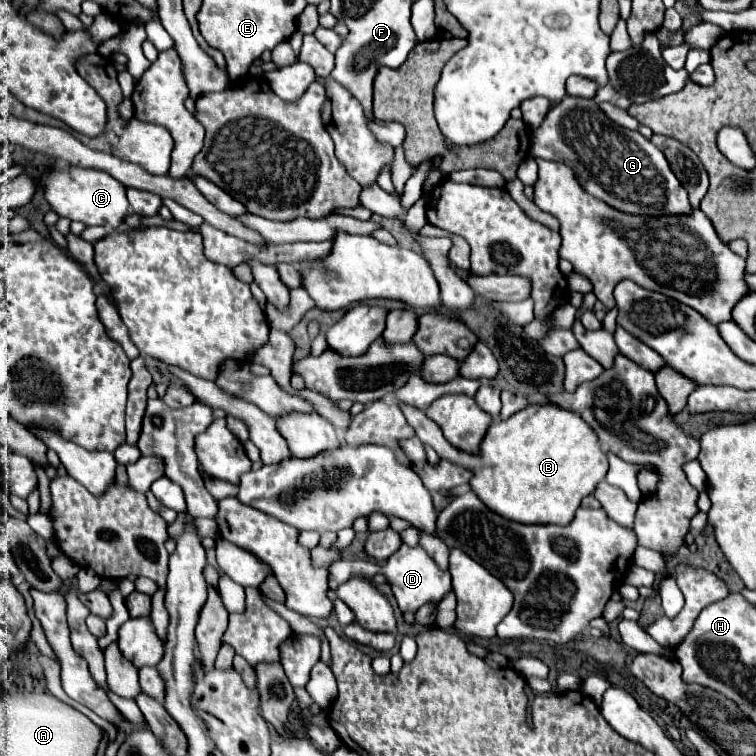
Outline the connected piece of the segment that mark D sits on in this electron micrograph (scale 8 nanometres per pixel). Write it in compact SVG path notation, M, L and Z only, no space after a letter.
M403 544L383 566L383 574L387 576L387 582L391 586L391 592L401 608L401 612L417 612L423 604L439 604L449 592L451 592L451 574L447 570L441 570L437 566L429 566L435 564L435 560L431 560L431 556L421 548L421 546L407 546Z

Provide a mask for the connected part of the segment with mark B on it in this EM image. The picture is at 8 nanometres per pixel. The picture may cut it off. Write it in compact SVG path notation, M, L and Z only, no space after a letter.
M399 404L407 422L415 428L417 438L429 444L443 460L467 468L473 478L471 490L505 520L519 524L559 524L573 520L581 500L589 496L607 474L607 456L599 448L595 432L577 412L557 406L531 404L515 412L507 420L493 422L479 446L477 454L469 454L451 446L441 430L417 408Z

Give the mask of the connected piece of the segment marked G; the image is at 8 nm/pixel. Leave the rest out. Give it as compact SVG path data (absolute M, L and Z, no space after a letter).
M567 96L557 102L533 132L531 156L567 164L589 194L621 212L643 216L691 212L687 192L671 172L663 152L639 132L619 128L593 100Z

